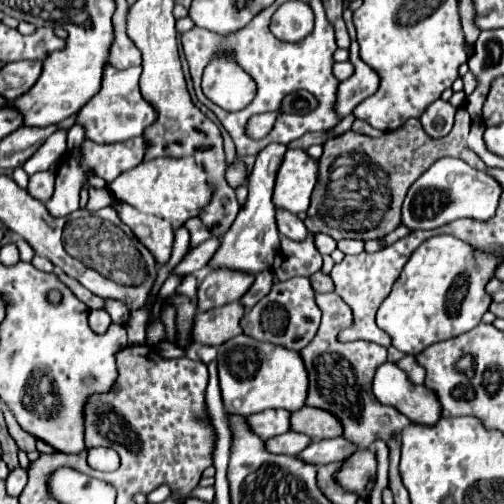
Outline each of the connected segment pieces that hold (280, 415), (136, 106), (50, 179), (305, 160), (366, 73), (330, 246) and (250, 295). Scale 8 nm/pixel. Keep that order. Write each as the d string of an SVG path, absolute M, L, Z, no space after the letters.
M266 409L256 415L250 415L248 423L262 439L270 439L290 431L290 415L292 413L284 409Z
M106 65L102 89L80 109L76 123L82 123L86 127L86 137L96 143L116 143L126 141L132 137L138 137L156 121L156 109L148 101L144 101L138 79L140 79L142 67L132 67L126 71L118 71L112 65Z
M42 171L30 177L28 183L28 193L32 197L36 197L38 201L46 203L52 197L52 189L54 189L54 173L52 171Z
M288 149L284 163L278 169L278 179L274 187L274 205L284 207L292 213L306 211L316 181L318 181L318 159L312 159L304 149Z
M352 41L350 45L350 63L354 65L354 75L346 81L340 83L338 87L338 103L336 103L336 111L340 113L340 117L350 115L354 111L354 107L364 101L366 97L370 97L372 93L376 93L380 81L378 81L378 73L374 69L370 69L358 53L359 44Z
M323 233L315 234L315 245L322 255L330 255L337 248L336 241Z
M270 269L258 273L254 285L252 285L252 287L248 289L248 293L240 299L240 303L242 303L246 309L252 309L264 295L270 293L272 285L274 285L274 277L272 277L272 271L270 271Z

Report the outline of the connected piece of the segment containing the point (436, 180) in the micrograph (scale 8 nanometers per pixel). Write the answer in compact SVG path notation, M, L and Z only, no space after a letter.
M440 159L436 161L408 191L402 219L404 225L412 231L416 229L436 229L454 219L470 217L478 221L488 221L494 217L502 187L486 171L476 171L462 159Z

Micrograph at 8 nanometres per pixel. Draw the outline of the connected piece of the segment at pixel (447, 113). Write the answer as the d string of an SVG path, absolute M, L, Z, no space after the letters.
M442 99L434 101L432 105L428 105L428 109L420 117L424 131L434 139L448 135L454 125L454 113L456 113L456 109L450 103L446 103Z

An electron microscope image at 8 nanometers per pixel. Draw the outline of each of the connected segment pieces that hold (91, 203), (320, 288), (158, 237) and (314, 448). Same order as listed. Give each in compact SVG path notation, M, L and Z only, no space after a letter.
M88 187L88 191L90 191L90 199L88 199L88 205L86 205L88 211L98 211L98 209L102 209L102 207L112 205L112 201L114 201L108 189L94 189L94 187Z
M320 271L314 273L310 277L310 283L312 283L316 293L330 293L330 291L334 291L334 283L332 283L330 275L326 275L326 273L320 273Z
M114 201L116 211L120 213L120 219L132 229L132 233L138 237L140 243L144 243L156 257L156 261L160 265L164 265L170 259L172 253L172 237L174 231L170 227L168 221L154 217L154 215L144 215L140 211L136 211L130 205L124 205L120 201Z
M334 437L334 439L314 441L298 457L304 459L306 463L326 465L326 463L334 463L334 461L344 461L344 459L348 459L356 451L358 451L356 445L348 445L348 441L344 441L344 437Z

